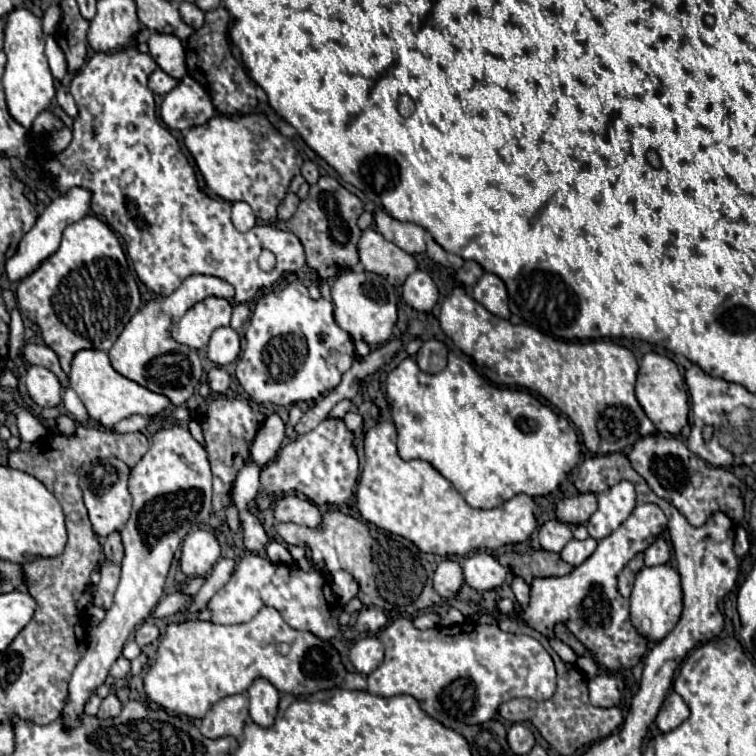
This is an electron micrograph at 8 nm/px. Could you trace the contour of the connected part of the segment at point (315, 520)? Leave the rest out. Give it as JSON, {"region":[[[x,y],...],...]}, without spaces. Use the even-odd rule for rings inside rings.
{"region":[[[295,495],[283,497],[277,501],[275,509],[275,519],[279,523],[297,523],[303,527],[321,527],[323,513],[317,509],[317,505],[309,503],[307,499],[299,499]]]}

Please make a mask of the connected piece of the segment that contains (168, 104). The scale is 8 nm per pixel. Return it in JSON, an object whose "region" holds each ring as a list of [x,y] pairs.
{"region":[[[183,77],[179,85],[165,95],[161,103],[161,119],[169,129],[191,129],[205,125],[215,115],[209,93],[193,81],[193,77]]]}

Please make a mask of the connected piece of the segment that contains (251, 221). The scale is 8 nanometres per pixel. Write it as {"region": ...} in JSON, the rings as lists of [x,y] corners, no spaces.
{"region":[[[243,201],[233,203],[231,221],[233,221],[233,225],[235,225],[237,231],[249,231],[249,229],[253,229],[255,223],[257,223],[257,219],[255,219],[255,215],[253,215],[253,209],[251,209],[247,203],[243,203]]]}

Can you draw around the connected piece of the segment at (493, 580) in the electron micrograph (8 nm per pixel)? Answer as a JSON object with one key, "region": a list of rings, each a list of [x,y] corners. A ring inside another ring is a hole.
{"region":[[[475,553],[463,563],[465,583],[479,593],[501,587],[507,577],[507,569],[495,561],[489,553]]]}

